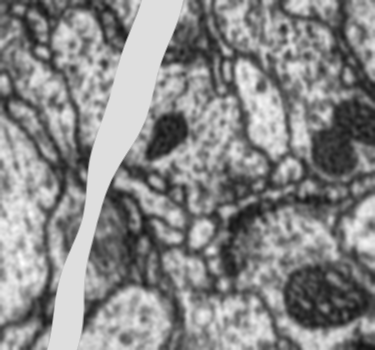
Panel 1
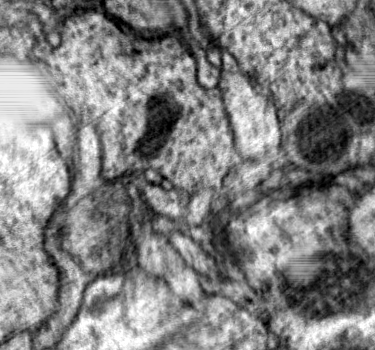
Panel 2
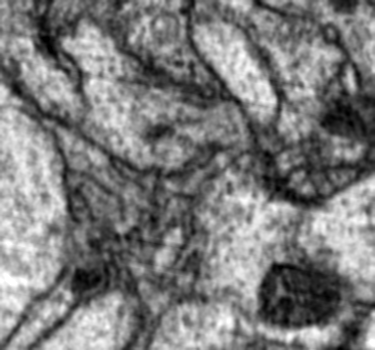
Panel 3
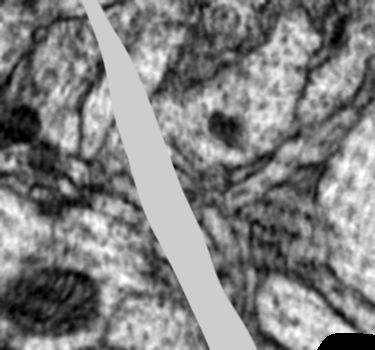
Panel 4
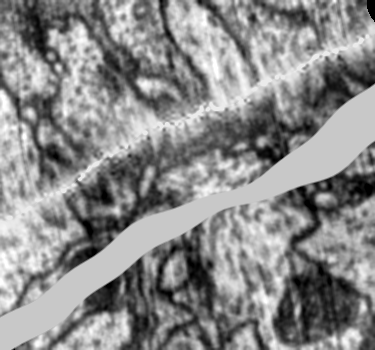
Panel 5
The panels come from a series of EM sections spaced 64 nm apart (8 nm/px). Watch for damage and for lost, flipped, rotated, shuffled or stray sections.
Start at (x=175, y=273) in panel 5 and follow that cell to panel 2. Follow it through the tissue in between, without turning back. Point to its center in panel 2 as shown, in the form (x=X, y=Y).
(x=201, y=207)

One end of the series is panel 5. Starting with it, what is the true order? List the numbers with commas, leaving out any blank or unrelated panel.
5, 3, 4, 1, 2

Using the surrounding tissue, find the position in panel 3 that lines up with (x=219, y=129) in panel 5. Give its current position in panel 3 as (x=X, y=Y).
(x=220, y=130)

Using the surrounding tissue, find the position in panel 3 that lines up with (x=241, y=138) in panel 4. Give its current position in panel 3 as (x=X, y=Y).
(x=139, y=141)

